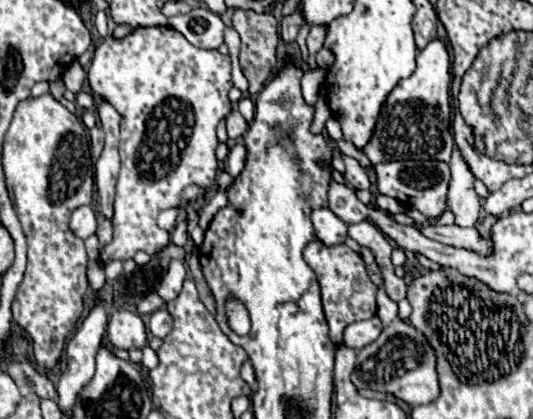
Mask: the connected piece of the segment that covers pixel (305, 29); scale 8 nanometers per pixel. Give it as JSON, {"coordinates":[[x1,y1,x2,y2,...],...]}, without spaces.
{"coordinates":[[304,22,299,30,296,42,298,43,301,51,300,59,307,59,306,38,310,32,310,29,311,26]]}

